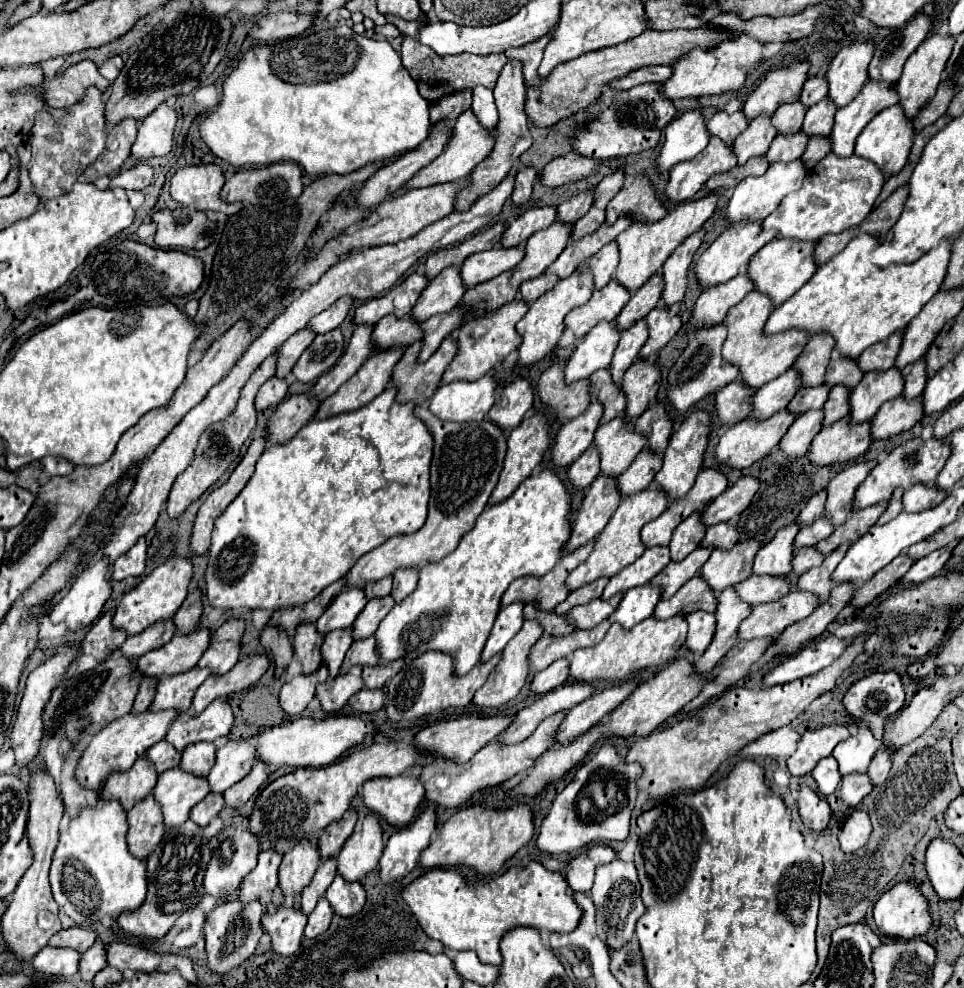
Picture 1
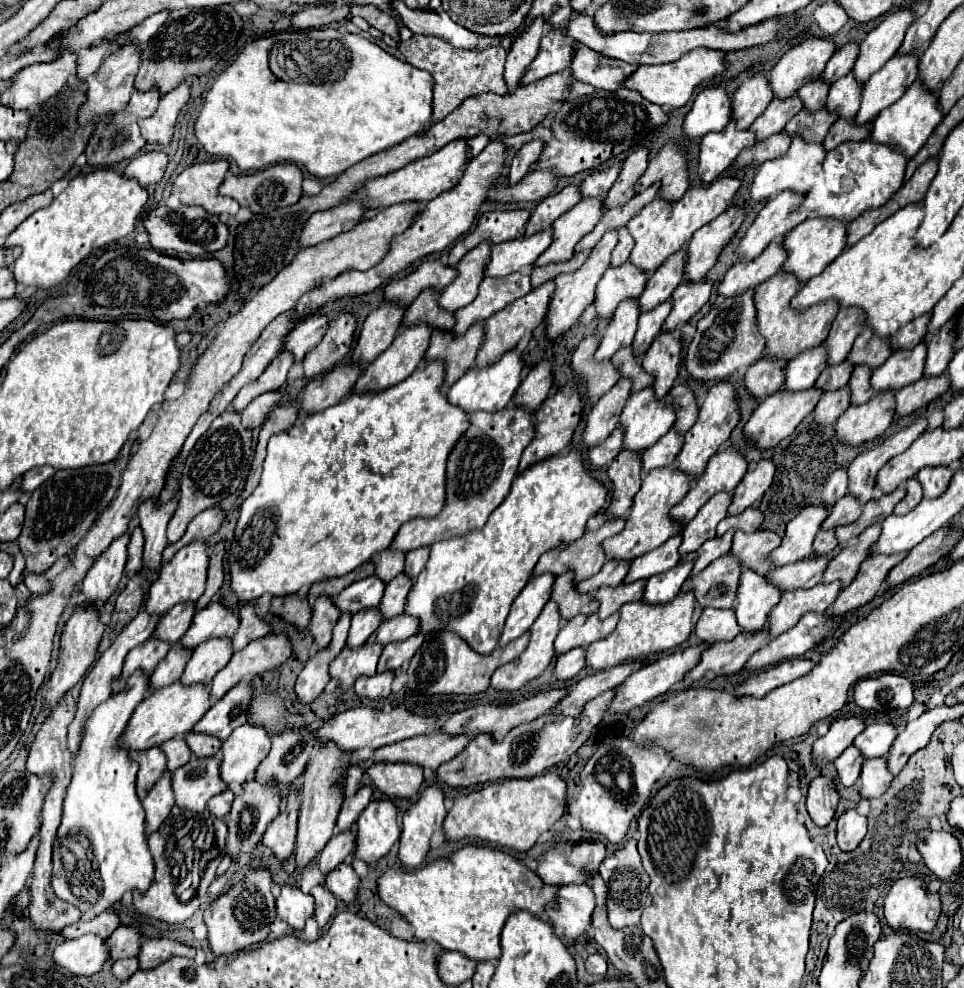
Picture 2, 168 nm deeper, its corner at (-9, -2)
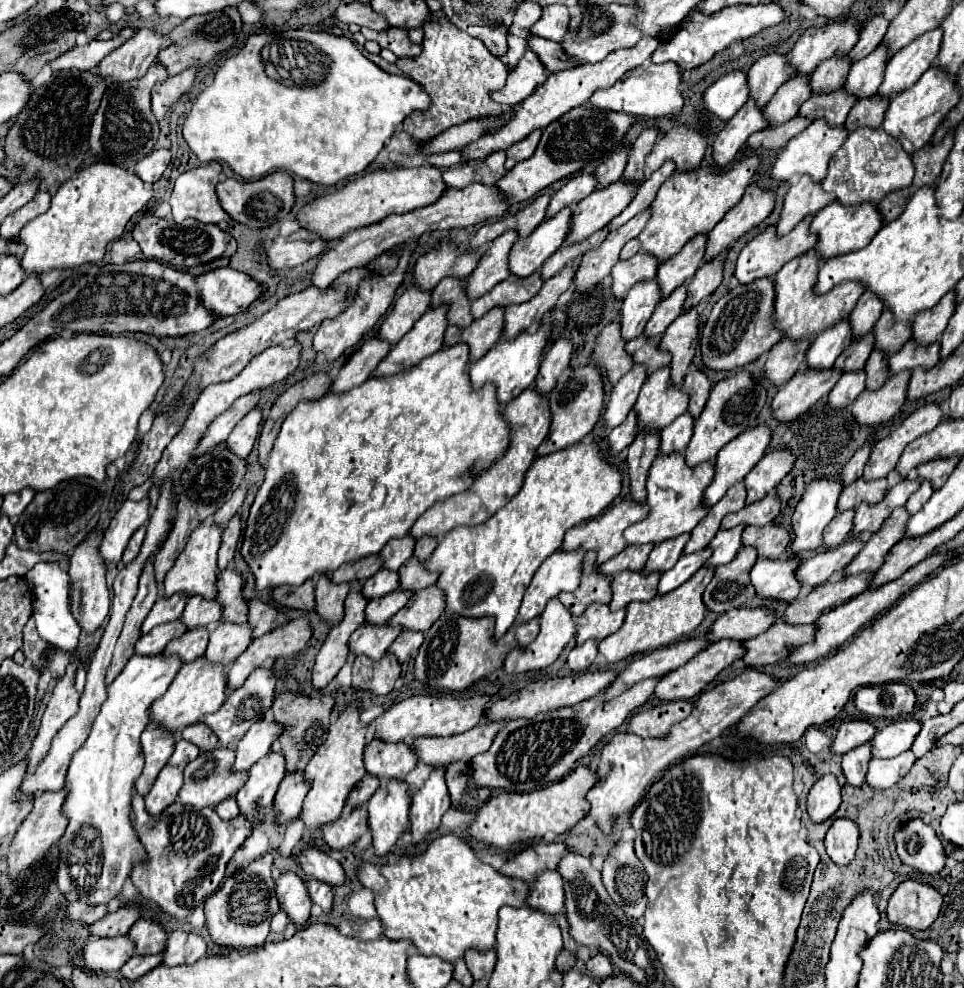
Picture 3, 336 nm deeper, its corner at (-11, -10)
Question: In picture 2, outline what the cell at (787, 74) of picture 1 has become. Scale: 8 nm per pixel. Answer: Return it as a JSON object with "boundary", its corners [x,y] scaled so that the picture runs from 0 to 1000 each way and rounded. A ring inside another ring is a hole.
{"boundary":[[[838,38],[817,51],[801,69],[797,79],[803,99],[815,101],[834,85],[849,81],[865,51],[865,43],[857,38]]]}

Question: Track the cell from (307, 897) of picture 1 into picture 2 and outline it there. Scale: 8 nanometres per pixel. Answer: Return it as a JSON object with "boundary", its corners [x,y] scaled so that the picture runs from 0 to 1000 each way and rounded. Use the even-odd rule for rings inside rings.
{"boundary":[[[355,842],[349,844],[346,848],[342,848],[338,860],[334,860],[334,866],[330,870],[332,874],[332,883],[334,883],[334,891],[355,872],[359,872],[361,864],[367,860],[367,844],[365,842]]]}

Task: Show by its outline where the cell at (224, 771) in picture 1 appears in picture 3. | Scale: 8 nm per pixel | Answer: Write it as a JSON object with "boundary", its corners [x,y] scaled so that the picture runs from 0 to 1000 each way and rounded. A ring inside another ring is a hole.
{"boundary":[[[270,729],[245,755],[245,771],[243,779],[257,779],[263,771],[280,761],[282,751],[293,743],[293,735],[284,729]]]}

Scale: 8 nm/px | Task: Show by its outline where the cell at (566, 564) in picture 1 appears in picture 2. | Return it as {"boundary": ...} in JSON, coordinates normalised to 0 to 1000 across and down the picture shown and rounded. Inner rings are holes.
{"boundary":[[[647,524],[637,526],[637,528],[627,528],[620,536],[616,538],[608,538],[595,553],[587,553],[585,557],[571,557],[566,559],[554,579],[552,585],[560,583],[560,581],[573,581],[573,583],[581,583],[587,579],[595,581],[595,593],[600,593],[604,587],[616,583],[624,571],[629,569],[622,551],[641,540],[647,532]]]}

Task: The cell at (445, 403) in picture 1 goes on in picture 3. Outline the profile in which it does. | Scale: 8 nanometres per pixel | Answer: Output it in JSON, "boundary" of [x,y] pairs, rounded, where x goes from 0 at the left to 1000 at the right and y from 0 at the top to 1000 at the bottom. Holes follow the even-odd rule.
{"boundary":[[[562,328],[558,334],[539,336],[531,346],[519,342],[519,346],[515,346],[496,366],[488,370],[488,385],[492,393],[500,393],[504,387],[510,387],[515,389],[517,405],[521,411],[533,405],[544,393],[554,389],[554,383],[560,372],[562,354],[568,348],[568,342],[571,342],[571,328]]]}

